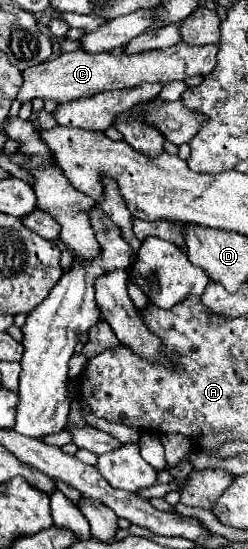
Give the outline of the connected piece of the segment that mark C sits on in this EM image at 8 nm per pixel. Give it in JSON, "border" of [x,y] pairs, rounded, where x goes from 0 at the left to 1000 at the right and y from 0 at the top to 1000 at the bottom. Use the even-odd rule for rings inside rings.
{"border":[[[722,78],[657,93],[585,93],[585,97],[246,97],[230,107],[117,122],[93,129],[101,151],[77,162],[69,180],[109,188],[141,177],[214,180],[230,188],[294,184],[319,177],[367,177],[383,169],[448,166],[448,162],[504,162],[552,158],[577,151],[690,151],[690,148],[746,148],[786,137],[835,137],[875,118],[875,82],[810,82],[778,86],[762,78]]]}

